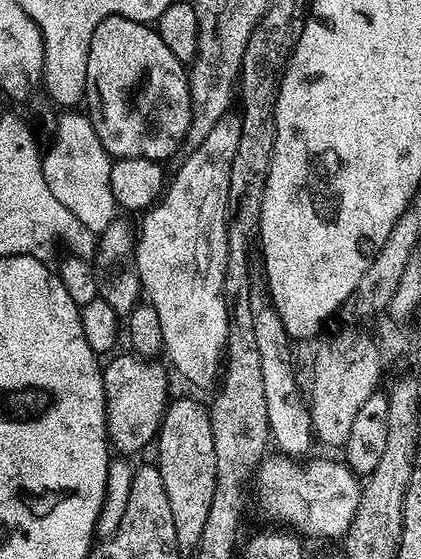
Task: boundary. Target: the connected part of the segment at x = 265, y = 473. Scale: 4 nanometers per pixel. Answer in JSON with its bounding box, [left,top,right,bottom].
[259,455,362,538]

